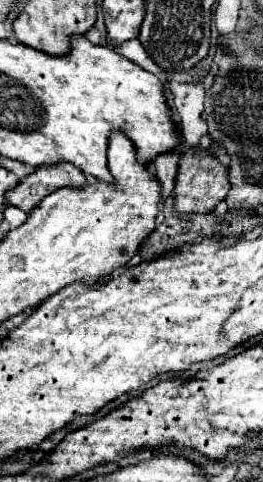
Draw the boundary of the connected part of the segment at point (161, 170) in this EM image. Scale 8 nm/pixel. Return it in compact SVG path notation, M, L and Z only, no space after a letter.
M178 148L178 152L170 150L164 154L158 154L154 160L156 166L156 178L162 184L162 196L168 198L174 192L174 184L176 184L176 174L178 174L178 162L182 158L182 150Z

